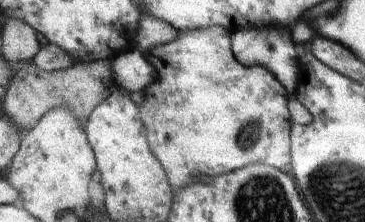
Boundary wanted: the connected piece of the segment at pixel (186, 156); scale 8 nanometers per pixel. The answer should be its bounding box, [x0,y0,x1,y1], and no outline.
[139,26,291,190]

